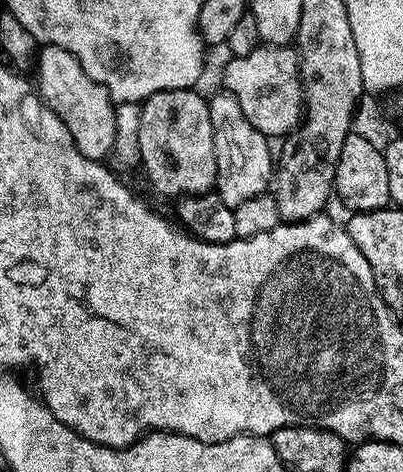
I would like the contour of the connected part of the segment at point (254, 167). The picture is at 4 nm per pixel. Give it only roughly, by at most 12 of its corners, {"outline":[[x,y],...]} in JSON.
{"outline":[[227,93],[208,99],[215,194],[269,190],[274,151]]}

